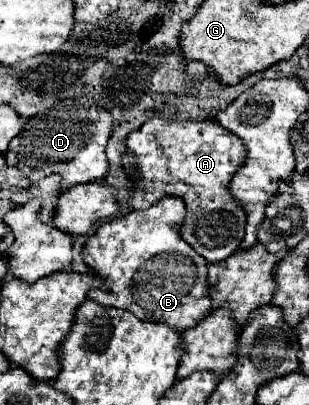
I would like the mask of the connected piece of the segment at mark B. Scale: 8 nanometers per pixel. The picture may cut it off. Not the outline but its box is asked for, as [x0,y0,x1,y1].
[83,197,211,331]

